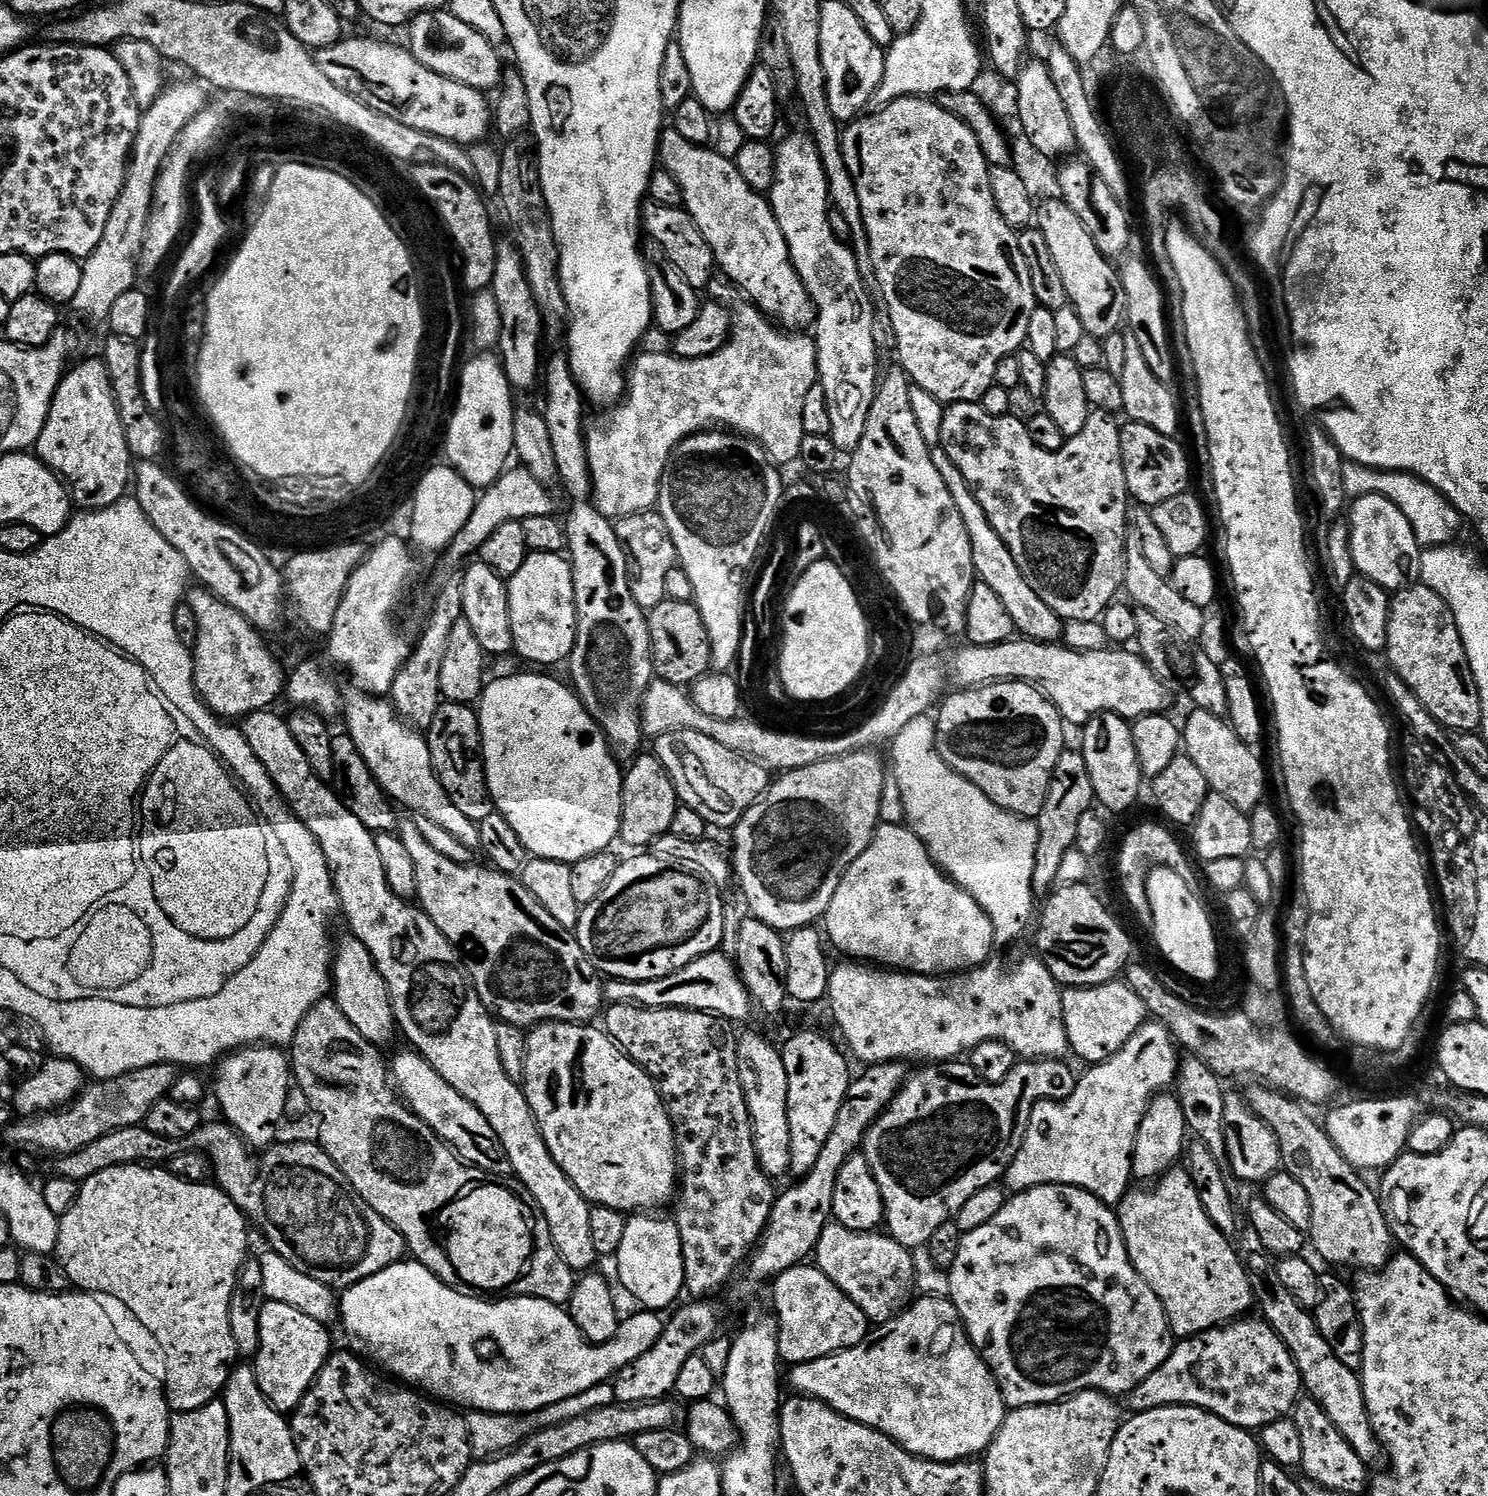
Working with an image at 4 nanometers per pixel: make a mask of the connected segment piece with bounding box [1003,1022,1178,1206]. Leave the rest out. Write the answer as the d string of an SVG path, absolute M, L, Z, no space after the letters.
M1145 1022L1118 1054L1106 1062L1091 1065L1088 1073L1077 1079L1076 1089L1067 1098L1037 1102L1032 1107L1022 1146L1004 1175L1007 1191L1015 1194L1047 1184L1065 1184L1086 1190L1109 1206L1119 1205L1133 1183L1132 1151L1138 1126L1142 1126L1142 1118L1152 1099L1173 1087L1178 1067L1176 1052L1178 1045L1163 1024Z

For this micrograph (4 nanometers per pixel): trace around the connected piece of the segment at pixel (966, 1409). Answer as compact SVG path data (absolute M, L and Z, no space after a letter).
M942 1296L913 1299L899 1316L873 1327L858 1346L814 1362L791 1365L789 1372L786 1380L792 1383L793 1393L821 1400L846 1418L889 1436L904 1451L943 1464L987 1453L1006 1415L1004 1396L992 1371L968 1339L951 1299Z

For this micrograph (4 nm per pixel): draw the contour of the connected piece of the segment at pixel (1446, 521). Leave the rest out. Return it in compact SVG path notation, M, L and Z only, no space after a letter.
M1361 468L1352 471L1345 477L1345 495L1352 500L1372 493L1389 498L1409 519L1414 527L1415 538L1422 548L1443 547L1457 539L1460 526L1464 524L1463 517L1440 491L1424 480L1406 472L1382 472L1379 469Z

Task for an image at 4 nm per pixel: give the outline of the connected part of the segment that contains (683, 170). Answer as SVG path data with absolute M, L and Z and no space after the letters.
M668 126L660 133L658 160L665 170L674 174L674 182L682 186L683 207L690 218L694 218L698 230L702 230L702 238L710 242L710 250L714 250L719 271L725 272L729 276L727 279L733 285L736 283L748 295L745 297L779 327L785 330L811 329L816 323L816 307L812 304L798 270L794 270L782 226L778 226L774 218L771 203L761 193L750 190L742 174L738 174L735 159L728 160L711 147L686 142L686 138L682 138L676 128Z

